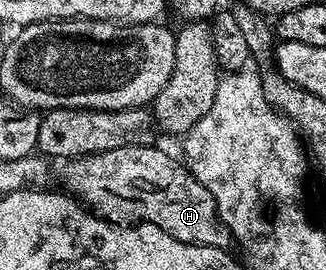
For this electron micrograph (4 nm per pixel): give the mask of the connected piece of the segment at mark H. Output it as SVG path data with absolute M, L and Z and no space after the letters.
M132 145L72 158L64 164L62 186L97 216L114 224L153 224L188 245L230 250L232 233L222 226L214 196L178 158L157 148Z

